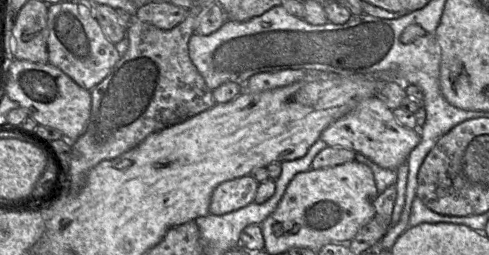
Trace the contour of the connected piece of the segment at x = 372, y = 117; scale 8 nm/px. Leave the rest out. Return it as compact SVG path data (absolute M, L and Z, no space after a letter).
M373 96L363 100L352 112L329 125L320 136L329 147L343 147L360 153L378 166L397 170L407 162L411 151L419 144L419 129L400 125L393 113L380 99Z

